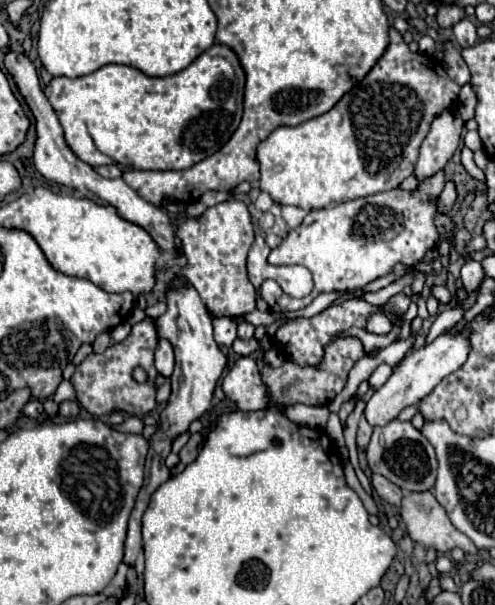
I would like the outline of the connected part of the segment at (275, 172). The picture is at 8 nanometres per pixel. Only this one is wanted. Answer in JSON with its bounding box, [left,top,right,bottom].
[256,29,460,214]

